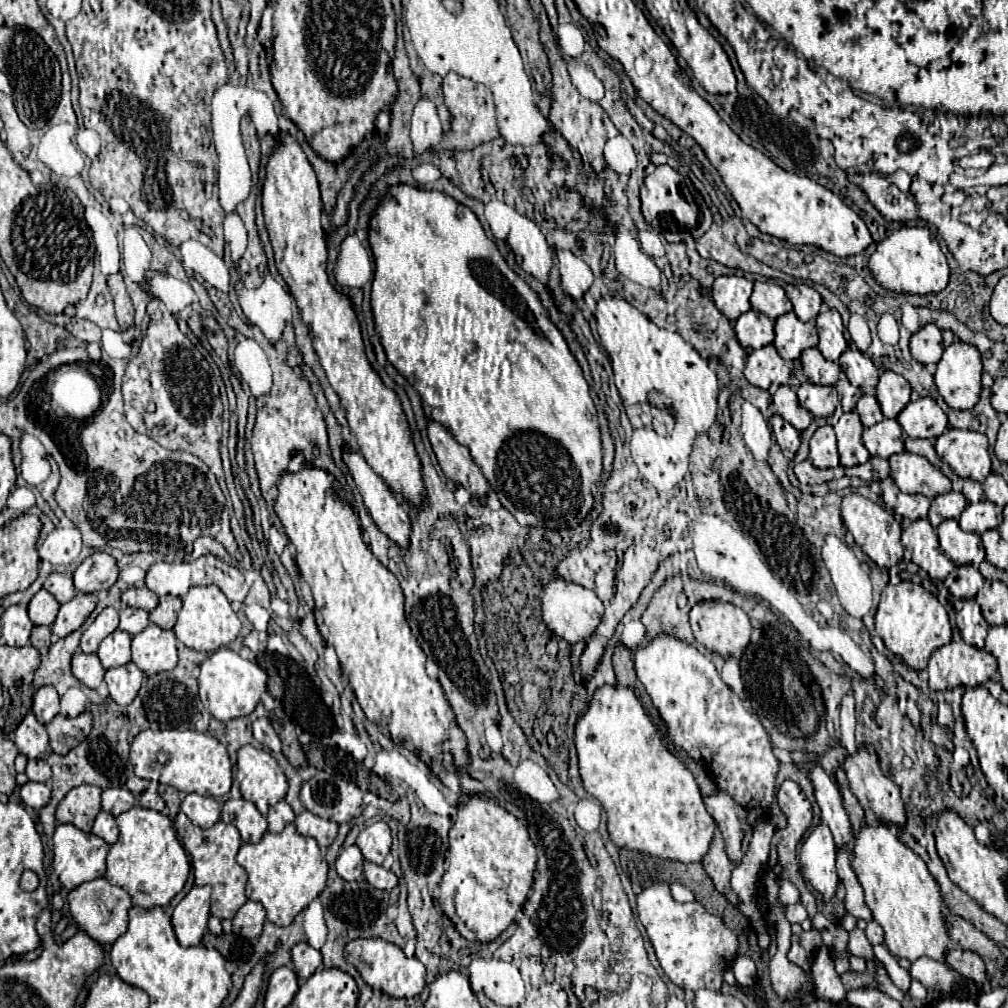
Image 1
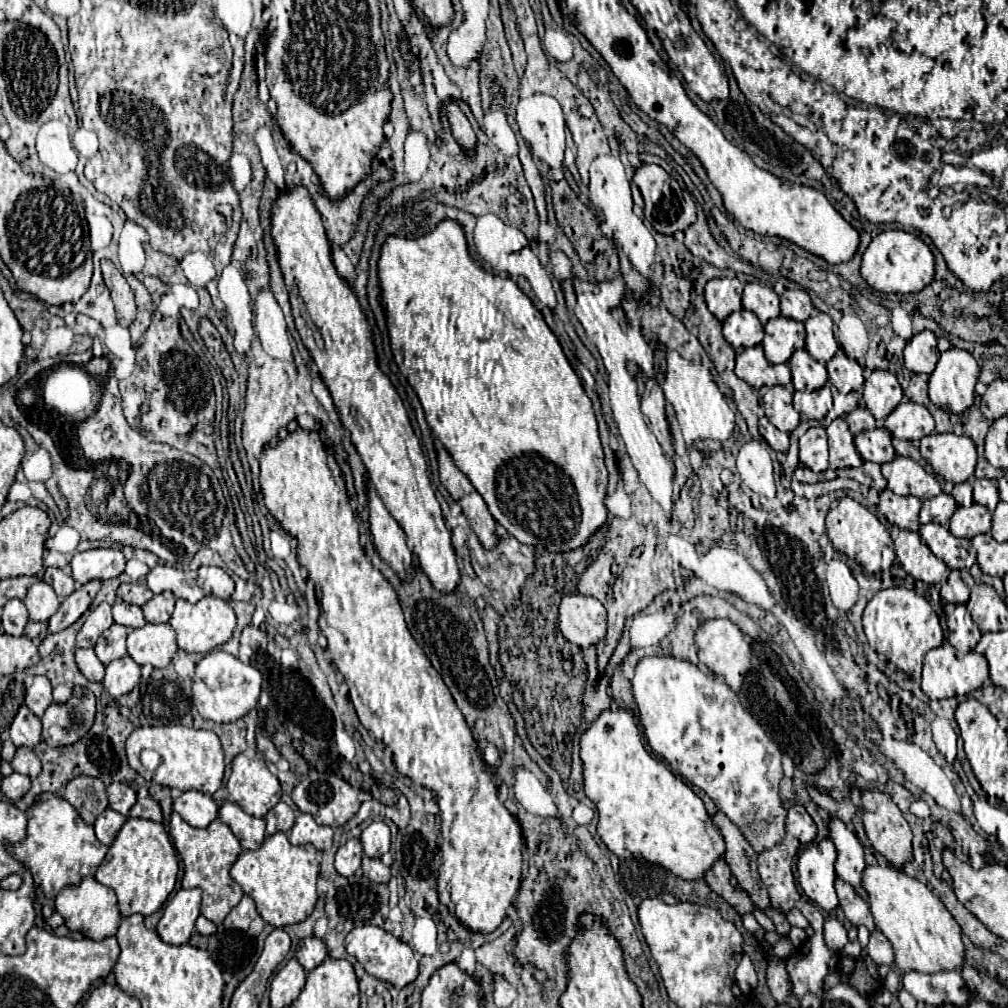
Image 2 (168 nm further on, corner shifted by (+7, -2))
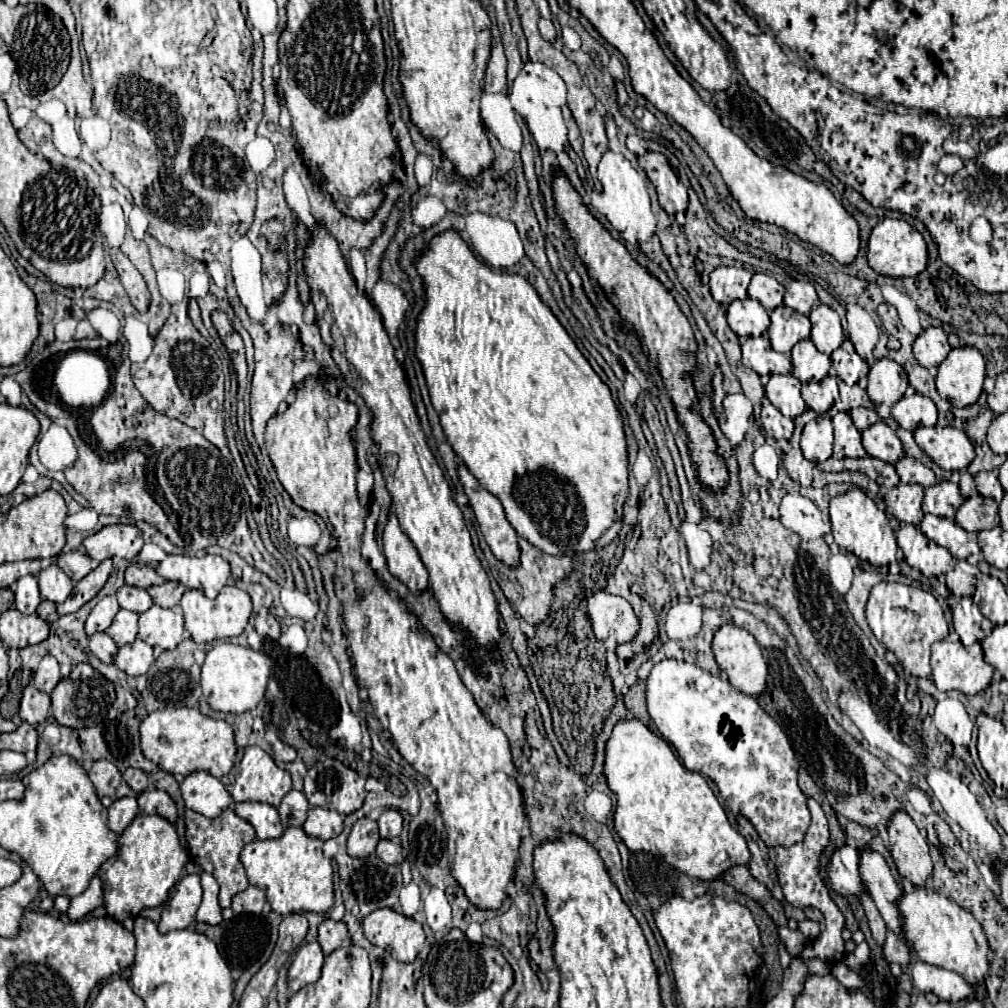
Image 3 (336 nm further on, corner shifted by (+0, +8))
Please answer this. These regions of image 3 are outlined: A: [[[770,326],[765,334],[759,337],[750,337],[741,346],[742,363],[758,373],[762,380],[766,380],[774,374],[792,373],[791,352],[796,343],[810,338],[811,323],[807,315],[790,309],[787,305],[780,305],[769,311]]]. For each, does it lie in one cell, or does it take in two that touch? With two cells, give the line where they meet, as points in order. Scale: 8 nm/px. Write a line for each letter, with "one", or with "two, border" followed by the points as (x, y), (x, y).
A: two, border (767, 333), (769, 344), (775, 350), (789, 355)

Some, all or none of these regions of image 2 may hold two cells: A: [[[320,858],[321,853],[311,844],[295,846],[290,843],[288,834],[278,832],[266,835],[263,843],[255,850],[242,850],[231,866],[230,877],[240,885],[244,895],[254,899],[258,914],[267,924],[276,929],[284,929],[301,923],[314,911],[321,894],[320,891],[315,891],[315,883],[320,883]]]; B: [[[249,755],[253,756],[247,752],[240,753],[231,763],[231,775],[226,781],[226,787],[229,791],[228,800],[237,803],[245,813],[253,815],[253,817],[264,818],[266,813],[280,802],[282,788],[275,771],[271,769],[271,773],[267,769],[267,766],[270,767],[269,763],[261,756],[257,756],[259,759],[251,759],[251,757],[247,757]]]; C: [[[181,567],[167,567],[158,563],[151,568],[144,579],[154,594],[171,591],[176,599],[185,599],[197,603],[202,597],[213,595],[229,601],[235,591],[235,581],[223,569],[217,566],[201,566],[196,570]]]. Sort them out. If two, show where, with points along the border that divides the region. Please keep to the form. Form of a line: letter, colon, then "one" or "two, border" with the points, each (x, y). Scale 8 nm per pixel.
A: one
B: one
C: one

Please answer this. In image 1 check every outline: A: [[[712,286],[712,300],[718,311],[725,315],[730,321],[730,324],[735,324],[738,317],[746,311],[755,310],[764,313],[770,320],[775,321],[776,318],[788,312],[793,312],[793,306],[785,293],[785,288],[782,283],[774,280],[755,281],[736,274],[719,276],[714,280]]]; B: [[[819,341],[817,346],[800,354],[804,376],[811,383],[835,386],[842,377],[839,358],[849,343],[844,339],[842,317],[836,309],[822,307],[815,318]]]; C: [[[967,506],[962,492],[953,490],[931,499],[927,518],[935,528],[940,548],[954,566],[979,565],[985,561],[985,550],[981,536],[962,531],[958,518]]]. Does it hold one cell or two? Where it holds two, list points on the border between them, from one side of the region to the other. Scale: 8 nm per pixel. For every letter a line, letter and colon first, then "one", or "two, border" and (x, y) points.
A: two, border (753, 282), (749, 297), (751, 309)
B: two, border (817, 346), (816, 348), (823, 356), (838, 362)
C: two, border (957, 520), (955, 518), (946, 518), (935, 528)

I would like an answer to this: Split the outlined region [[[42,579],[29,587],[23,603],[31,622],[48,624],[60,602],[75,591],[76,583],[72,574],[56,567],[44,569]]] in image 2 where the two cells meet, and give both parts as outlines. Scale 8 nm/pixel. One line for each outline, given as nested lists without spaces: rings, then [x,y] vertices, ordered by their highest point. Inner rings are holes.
[[[48,567],[44,569],[44,574],[42,578],[45,583],[48,583],[49,586],[53,588],[57,597],[60,601],[65,600],[66,597],[69,597],[73,591],[75,591],[76,583],[72,577],[72,574],[69,575],[67,571],[59,569],[56,567]]]
[[[38,581],[29,587],[23,603],[28,611],[28,619],[31,622],[48,624],[49,618],[59,608],[60,599],[53,588],[44,581]]]

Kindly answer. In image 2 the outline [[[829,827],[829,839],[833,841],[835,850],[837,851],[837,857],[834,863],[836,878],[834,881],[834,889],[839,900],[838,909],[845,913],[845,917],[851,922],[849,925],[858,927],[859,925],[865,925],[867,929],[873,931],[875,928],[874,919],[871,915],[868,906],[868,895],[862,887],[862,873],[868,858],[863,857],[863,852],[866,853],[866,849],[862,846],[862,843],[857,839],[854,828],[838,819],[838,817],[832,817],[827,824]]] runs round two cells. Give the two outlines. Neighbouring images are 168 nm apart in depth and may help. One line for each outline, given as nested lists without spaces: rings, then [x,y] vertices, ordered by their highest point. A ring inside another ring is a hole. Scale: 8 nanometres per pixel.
[[[832,817],[827,824],[829,827],[829,839],[833,841],[837,857],[834,863],[836,876],[841,877],[843,881],[847,881],[855,887],[857,893],[868,900],[867,892],[862,887],[862,873],[868,858],[863,857],[863,852],[866,849],[857,839],[854,828],[838,819]]]
[[[836,876],[834,881],[834,889],[839,900],[838,909],[845,913],[845,917],[851,922],[849,925],[858,927],[865,925],[867,929],[873,931],[875,928],[874,919],[871,915],[867,900],[863,899],[855,887],[847,881],[843,881],[841,877]]]

